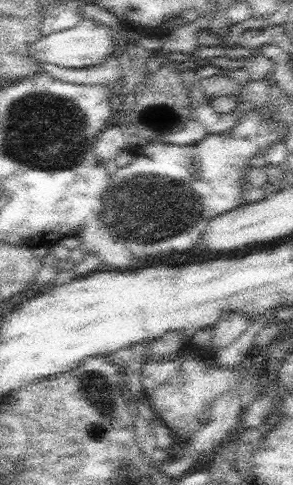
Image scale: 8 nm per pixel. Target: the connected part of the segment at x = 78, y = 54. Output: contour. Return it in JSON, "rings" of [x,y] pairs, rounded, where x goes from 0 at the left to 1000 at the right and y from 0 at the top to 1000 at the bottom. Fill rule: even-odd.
{"rings":[[[287,33],[287,41],[253,49],[253,58],[239,58],[239,62],[212,62],[212,66],[143,74],[130,87],[116,87],[109,103],[96,103],[96,115],[116,128],[164,128],[164,132],[191,132],[198,140],[239,140],[239,144],[334,136],[334,132],[362,128],[362,120],[375,120],[375,124],[396,120],[389,91],[382,91],[375,78],[382,74],[375,74],[369,54]]]}

